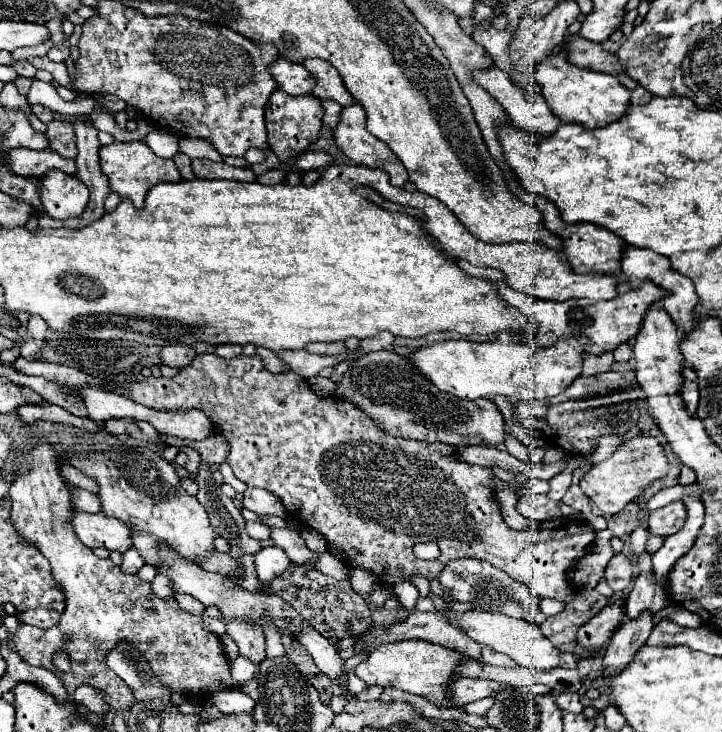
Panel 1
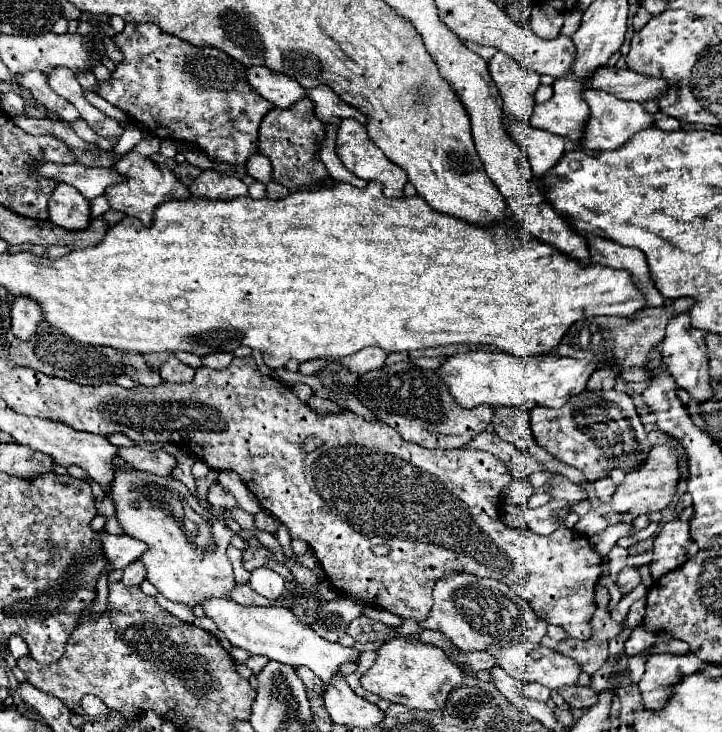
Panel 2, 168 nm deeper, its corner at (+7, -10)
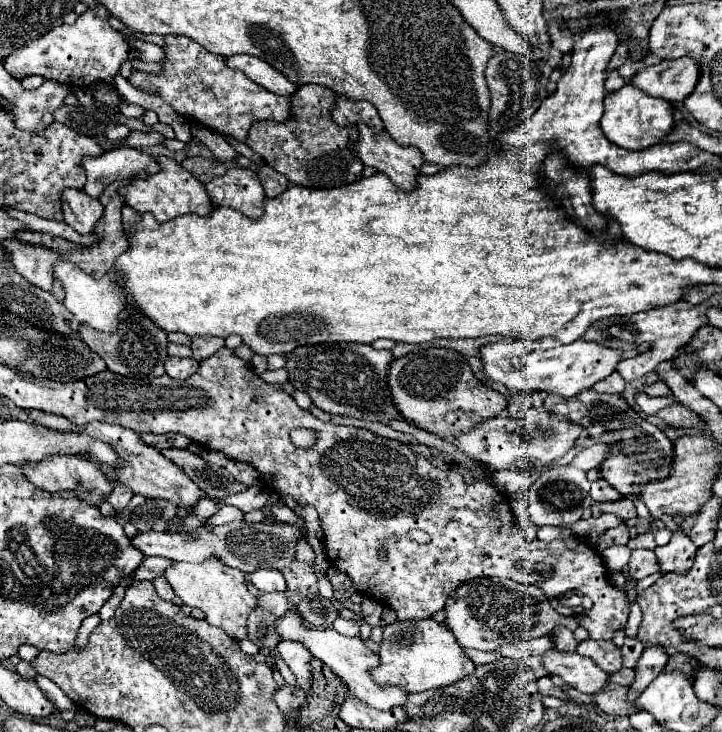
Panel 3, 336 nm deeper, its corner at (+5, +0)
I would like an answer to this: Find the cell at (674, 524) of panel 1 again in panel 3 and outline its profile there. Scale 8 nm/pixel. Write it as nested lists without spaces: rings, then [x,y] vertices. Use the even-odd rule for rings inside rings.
[[[674,532],[666,546],[658,546],[654,552],[660,562],[660,572],[688,572],[694,564],[696,544],[682,532]]]

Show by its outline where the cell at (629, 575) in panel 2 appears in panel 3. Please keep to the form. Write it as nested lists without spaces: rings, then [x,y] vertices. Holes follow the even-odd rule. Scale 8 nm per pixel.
[[[634,550],[632,552],[632,558],[630,558],[630,564],[628,564],[628,574],[634,578],[634,580],[642,580],[654,572],[658,572],[660,566],[658,566],[658,558],[652,550]]]

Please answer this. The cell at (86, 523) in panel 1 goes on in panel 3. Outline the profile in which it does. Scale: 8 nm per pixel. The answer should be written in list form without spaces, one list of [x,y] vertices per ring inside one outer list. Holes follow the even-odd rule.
[[[234,520],[224,526],[204,528],[200,526],[194,532],[178,534],[178,532],[144,532],[132,538],[132,544],[146,556],[164,556],[174,562],[194,562],[200,564],[208,558],[218,558],[230,568],[238,568],[246,574],[252,574],[260,568],[268,570],[284,570],[296,558],[296,542],[304,538],[304,532],[288,522],[274,524],[248,524],[244,520]]]

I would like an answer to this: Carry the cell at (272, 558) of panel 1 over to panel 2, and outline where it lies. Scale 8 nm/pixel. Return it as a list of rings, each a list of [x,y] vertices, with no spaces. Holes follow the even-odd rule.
[[[262,566],[262,568],[252,570],[250,586],[252,586],[254,592],[266,596],[268,600],[278,600],[284,594],[286,582],[284,582],[284,578],[280,574],[270,570],[268,566]]]

